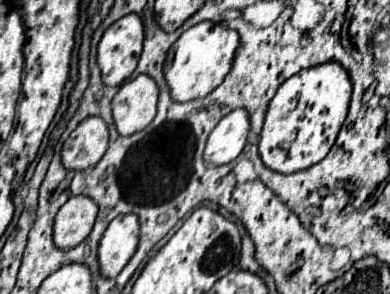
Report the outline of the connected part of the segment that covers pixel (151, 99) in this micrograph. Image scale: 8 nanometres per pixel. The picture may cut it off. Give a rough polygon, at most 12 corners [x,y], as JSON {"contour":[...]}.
{"contour":[[152,77],[126,81],[112,99],[114,125],[132,135],[156,115]]}

